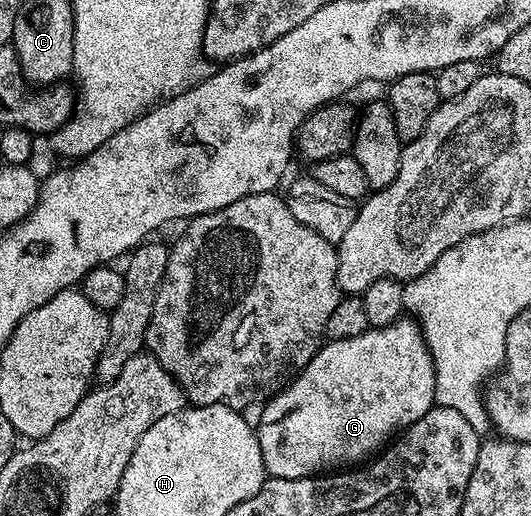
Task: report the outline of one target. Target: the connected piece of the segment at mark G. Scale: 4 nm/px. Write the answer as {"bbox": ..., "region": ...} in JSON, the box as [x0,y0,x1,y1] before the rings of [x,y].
{"bbox":[256,316,435,479],"region":[[[401,316],[400,320],[395,321],[393,325],[370,327],[362,335],[358,335],[354,339],[328,341],[321,344],[320,349],[314,355],[314,359],[310,359],[308,366],[297,377],[293,377],[283,389],[279,390],[264,405],[262,419],[256,429],[256,438],[262,447],[264,472],[268,477],[277,477],[278,479],[302,479],[303,477],[324,475],[329,471],[344,471],[349,467],[359,466],[361,463],[367,462],[373,455],[379,454],[401,431],[411,427],[418,419],[422,419],[422,415],[430,412],[435,404],[434,363],[430,359],[430,351],[424,342],[420,324],[411,316]]]}

